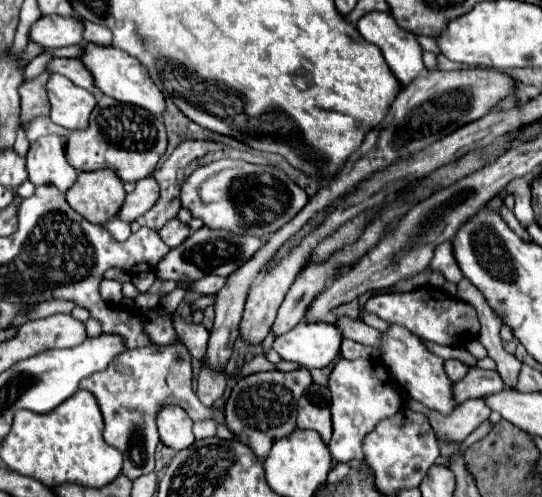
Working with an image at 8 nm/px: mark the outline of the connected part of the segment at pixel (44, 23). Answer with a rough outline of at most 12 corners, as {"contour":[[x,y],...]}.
{"contour":[[41,16],[29,38],[43,48],[83,42],[81,22]]}

